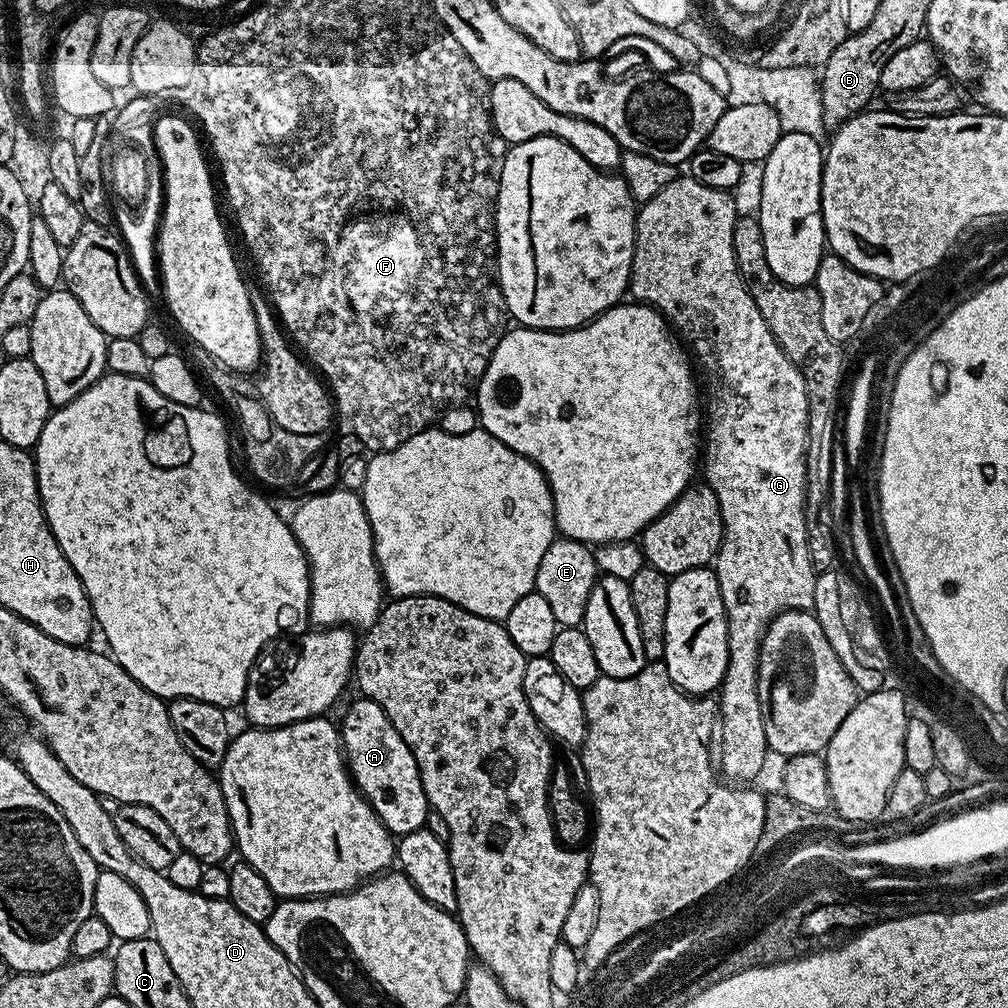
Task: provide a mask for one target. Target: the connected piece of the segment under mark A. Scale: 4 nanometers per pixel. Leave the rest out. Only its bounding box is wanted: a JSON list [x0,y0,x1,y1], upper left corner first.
[338,698,430,838]

